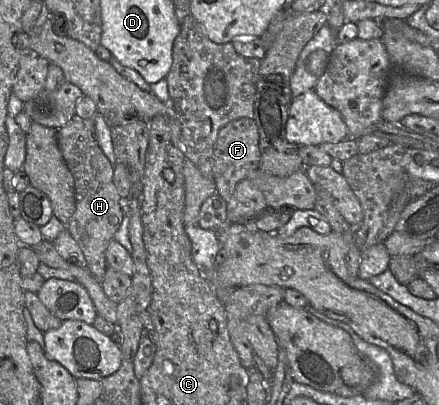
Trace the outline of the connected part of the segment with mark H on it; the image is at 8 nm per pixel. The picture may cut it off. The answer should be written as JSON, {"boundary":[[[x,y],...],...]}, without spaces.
{"boundary":[[[73,118],[57,129],[56,136],[74,180],[75,211],[66,226],[84,254],[87,270],[101,280],[107,270],[106,249],[122,223],[125,200],[121,199],[113,182],[114,166],[105,156],[85,120]]]}

